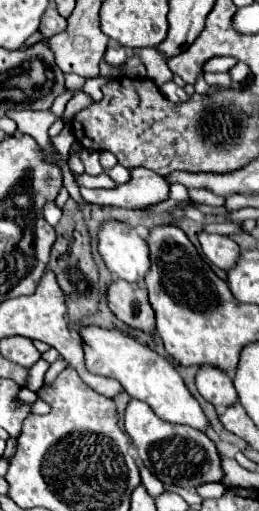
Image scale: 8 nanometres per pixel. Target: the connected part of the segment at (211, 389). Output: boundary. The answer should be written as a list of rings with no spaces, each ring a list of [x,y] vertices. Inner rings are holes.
[[[202,366],[196,374],[196,386],[198,392],[216,408],[226,408],[238,402],[238,394],[232,384],[232,378],[216,366]]]

